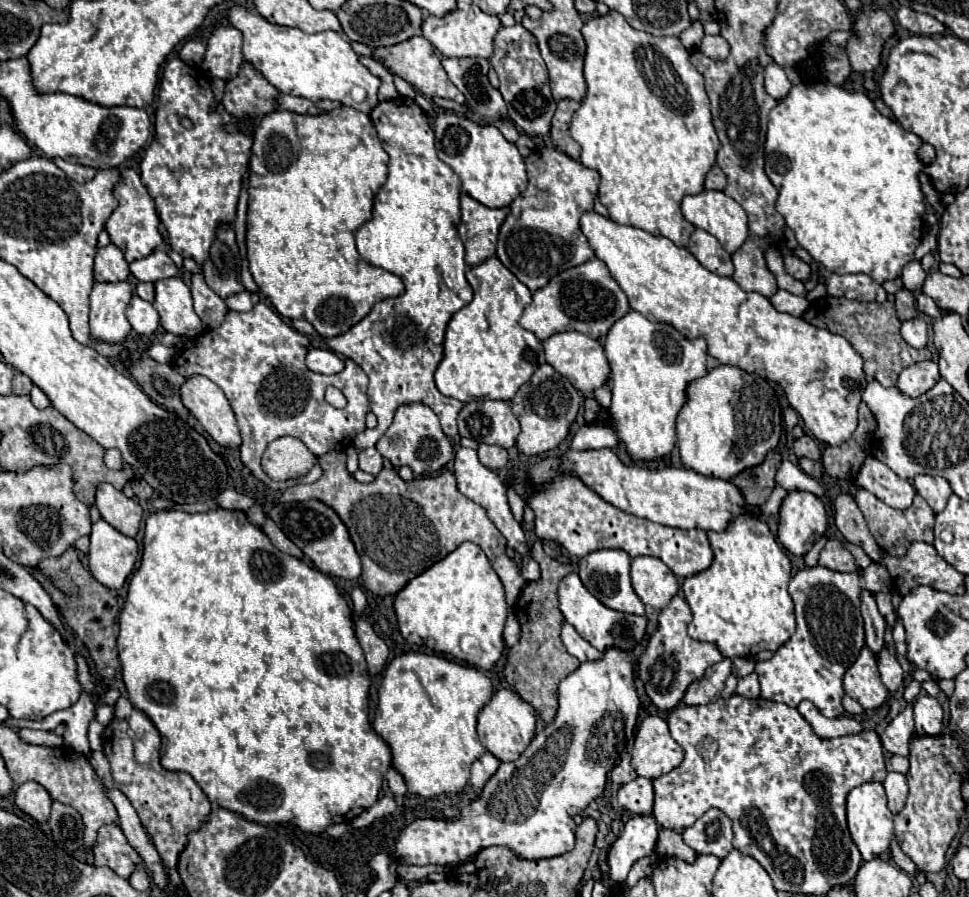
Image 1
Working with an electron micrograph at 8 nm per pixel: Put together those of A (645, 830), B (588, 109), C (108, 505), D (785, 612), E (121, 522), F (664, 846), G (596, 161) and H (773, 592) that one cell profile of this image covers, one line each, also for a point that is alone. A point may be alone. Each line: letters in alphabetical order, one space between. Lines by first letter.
A
B G
C E
D H
F

